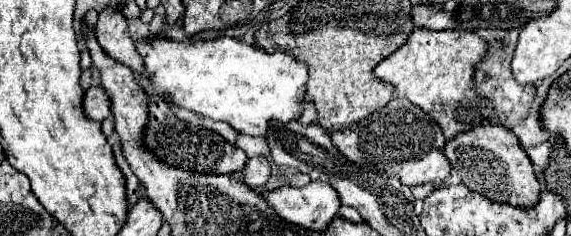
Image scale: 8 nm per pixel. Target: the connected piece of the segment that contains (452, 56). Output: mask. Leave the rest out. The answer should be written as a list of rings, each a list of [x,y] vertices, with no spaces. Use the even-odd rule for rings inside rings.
[[[416,28],[404,46],[374,68],[374,74],[378,80],[390,82],[400,96],[408,98],[434,118],[450,140],[460,132],[486,124],[494,114],[492,100],[482,98],[474,88],[474,70],[486,52],[488,42],[474,32]]]

